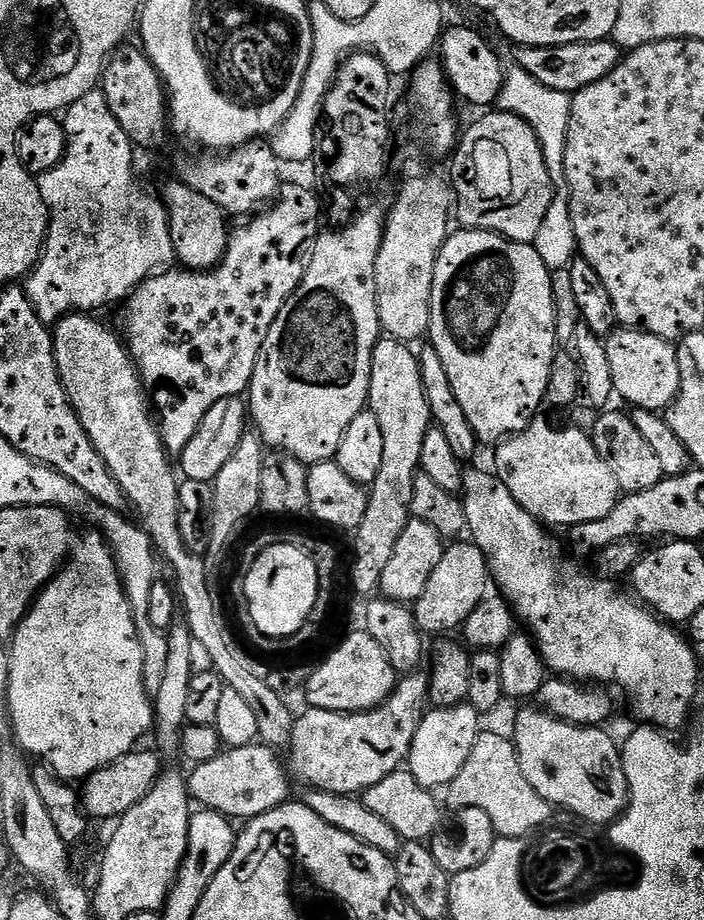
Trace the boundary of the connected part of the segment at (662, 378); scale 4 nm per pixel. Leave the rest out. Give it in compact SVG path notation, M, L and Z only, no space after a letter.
M617 327L604 340L606 358L610 358L612 391L633 409L663 413L676 401L680 389L676 344L637 328Z

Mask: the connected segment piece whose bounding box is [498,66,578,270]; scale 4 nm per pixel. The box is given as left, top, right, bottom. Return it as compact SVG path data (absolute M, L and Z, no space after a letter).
M512 66L505 71L498 108L501 112L513 112L518 118L525 120L534 130L542 146L542 154L546 158L546 170L550 170L554 191L550 210L546 210L546 222L542 222L542 230L538 230L538 238L534 247L538 250L538 258L542 258L542 262L549 270L568 268L578 256L574 222L570 218L568 183L564 177L566 138L570 126L572 96L567 92L559 92L550 86L544 86L542 82L538 82L538 78L526 74L526 70L522 70L519 66Z

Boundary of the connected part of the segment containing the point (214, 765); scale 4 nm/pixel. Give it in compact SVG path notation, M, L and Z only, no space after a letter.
M261 742L221 751L210 762L195 765L192 773L187 773L189 797L201 809L220 812L236 822L247 822L281 807L289 799L288 776L276 756L279 755Z

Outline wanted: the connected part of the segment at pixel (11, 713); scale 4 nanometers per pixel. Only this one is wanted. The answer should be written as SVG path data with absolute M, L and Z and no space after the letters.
M88 530L84 537L75 541L71 549L70 559L45 584L40 593L32 601L31 608L10 639L10 690L8 691L8 716L12 720L12 734L21 753L29 757L37 756L37 761L51 768L61 780L83 782L90 774L107 764L113 764L128 752L137 747L136 739L153 731L154 700L144 685L144 663L142 662L142 642L138 638L138 630L134 626L134 614L130 610L130 602L124 593L124 583L120 580L120 569L116 565L107 540L95 530Z

